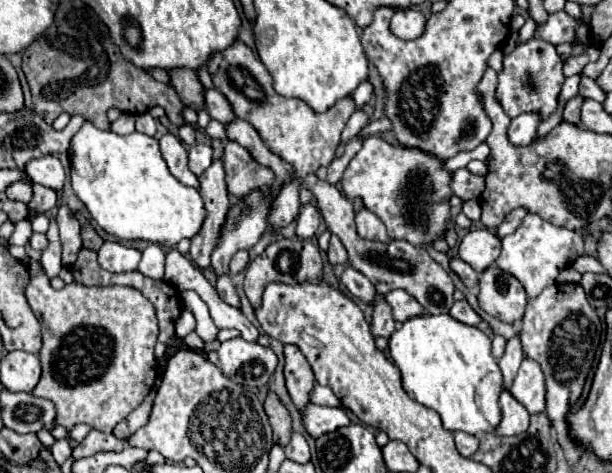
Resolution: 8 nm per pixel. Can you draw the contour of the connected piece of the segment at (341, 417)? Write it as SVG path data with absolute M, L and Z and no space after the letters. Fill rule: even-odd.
M309 404L307 410L303 412L303 424L313 438L319 438L321 434L333 432L335 428L347 426L349 418L343 408L327 408L327 406Z

